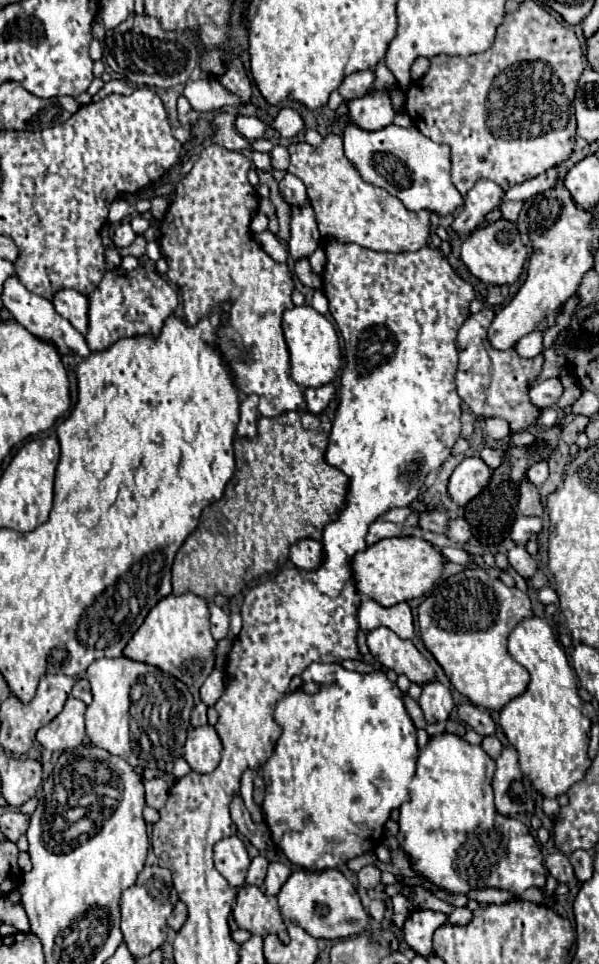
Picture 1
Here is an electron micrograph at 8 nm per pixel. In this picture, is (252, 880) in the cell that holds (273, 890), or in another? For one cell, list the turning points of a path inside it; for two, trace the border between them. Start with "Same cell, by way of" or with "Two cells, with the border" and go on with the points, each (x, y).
Two cells, with the border (261, 888), (263, 887), (263, 882), (265, 881), (268, 865), (270, 864), (271, 859)

